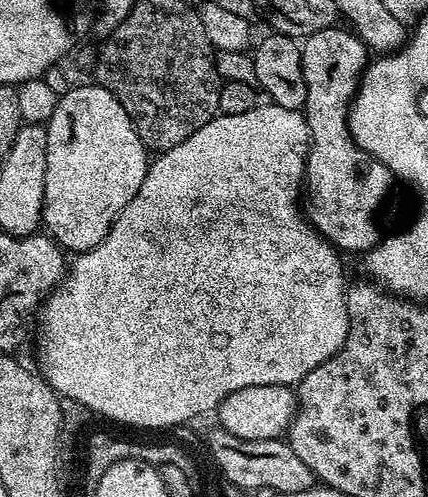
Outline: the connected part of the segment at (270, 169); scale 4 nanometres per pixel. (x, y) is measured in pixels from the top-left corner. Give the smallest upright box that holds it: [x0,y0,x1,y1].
[37,104,349,430]

